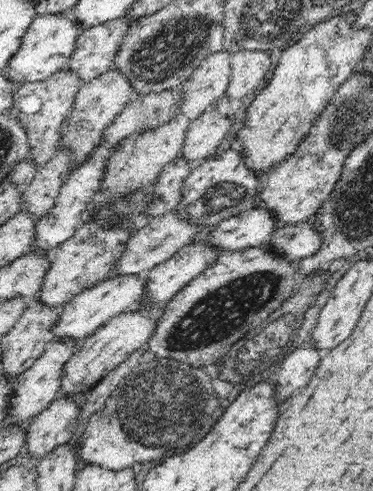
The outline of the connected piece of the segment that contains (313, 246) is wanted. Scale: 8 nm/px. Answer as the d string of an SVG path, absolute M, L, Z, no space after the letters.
M306 220L297 223L284 223L272 234L270 238L270 243L266 244L272 246L272 249L286 257L286 259L303 259L304 257L310 257L313 254L316 254L322 247L322 235L318 231L318 227L314 227L312 220Z

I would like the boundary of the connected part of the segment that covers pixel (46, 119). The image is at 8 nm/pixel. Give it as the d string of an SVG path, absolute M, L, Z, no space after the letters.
M64 68L44 80L24 83L14 92L14 102L8 114L26 127L30 159L39 166L48 162L62 148L62 128L66 124L68 114L72 112L76 104L76 96L80 94L78 90L82 86L78 73L70 71L70 68Z

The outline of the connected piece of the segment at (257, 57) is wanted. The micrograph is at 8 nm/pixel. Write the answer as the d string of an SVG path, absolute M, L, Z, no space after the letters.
M243 50L232 53L232 76L225 96L238 103L256 88L263 86L272 72L270 52Z

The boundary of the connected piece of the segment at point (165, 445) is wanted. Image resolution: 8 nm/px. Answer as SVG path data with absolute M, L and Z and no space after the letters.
M154 358L153 362L149 362L147 359L143 364L138 364L125 376L116 386L114 392L106 398L103 407L94 411L94 414L89 416L89 419L81 428L79 435L73 441L79 444L78 456L81 463L86 464L98 464L103 468L109 470L124 470L124 468L132 467L133 462L148 462L148 460L164 460L164 456L180 456L184 452L180 452L180 448L192 448L194 444L204 440L204 436L208 436L208 432L212 432L212 428L216 428L216 422L220 420L220 396L218 392L214 392L212 388L212 376L207 374L202 367L196 368L184 362L178 362L170 358Z

